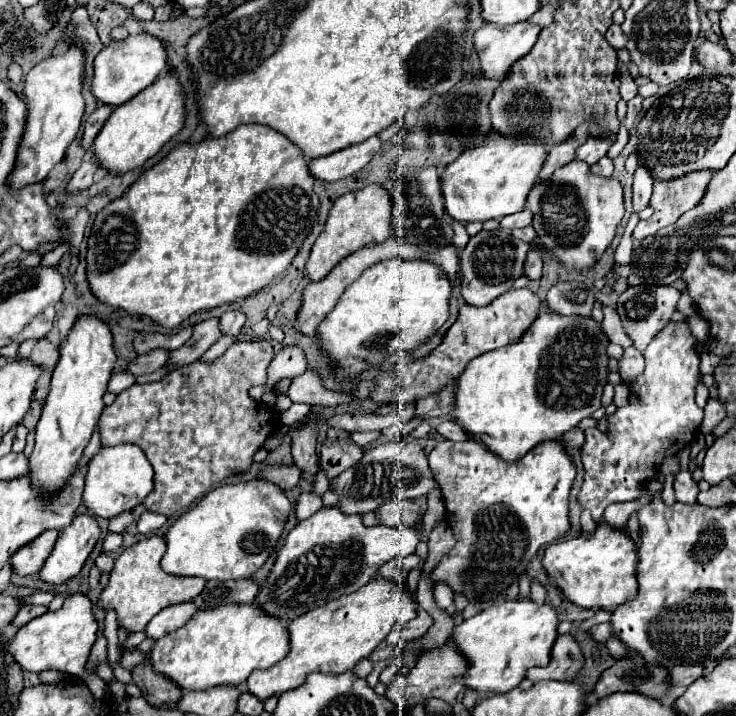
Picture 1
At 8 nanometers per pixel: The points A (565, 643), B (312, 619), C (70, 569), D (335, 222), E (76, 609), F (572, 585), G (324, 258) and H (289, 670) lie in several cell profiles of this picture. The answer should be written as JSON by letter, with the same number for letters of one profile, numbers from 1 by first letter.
{"A":1,"B":2,"C":3,"D":4,"E":5,"F":6,"G":4,"H":2}

